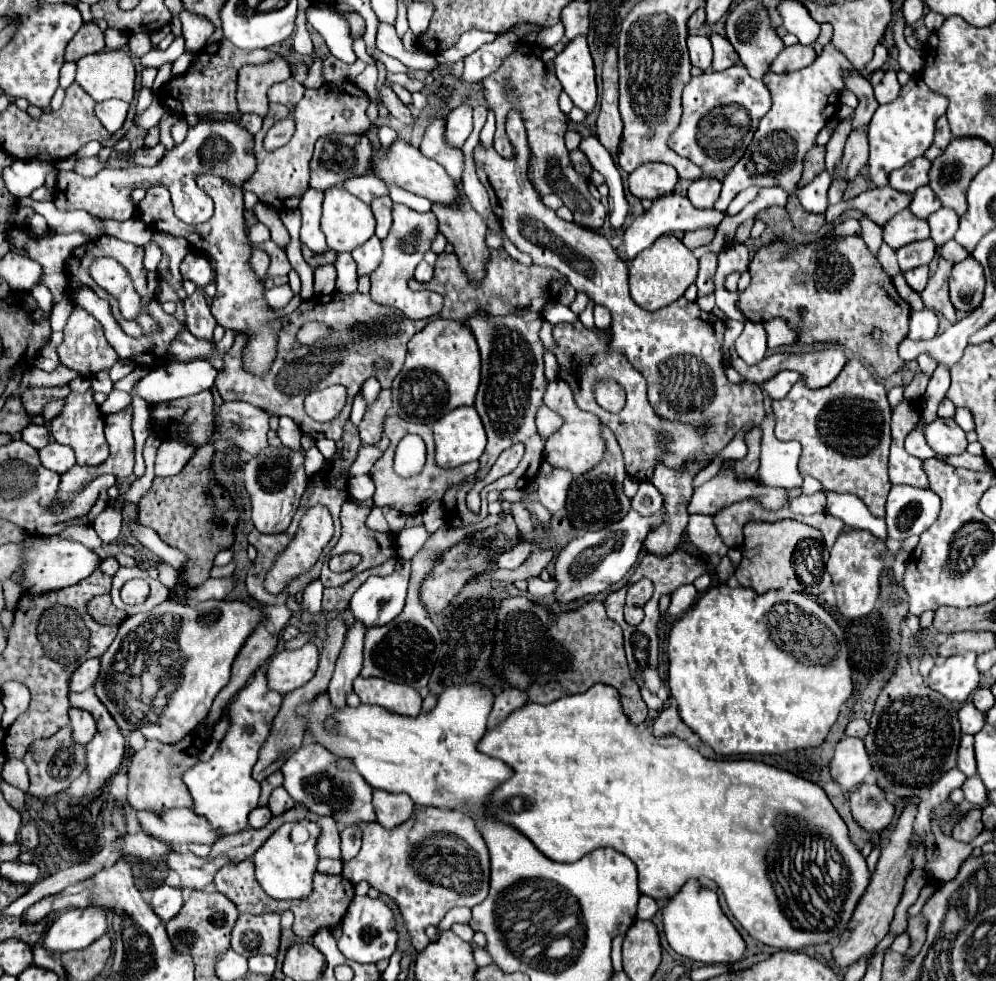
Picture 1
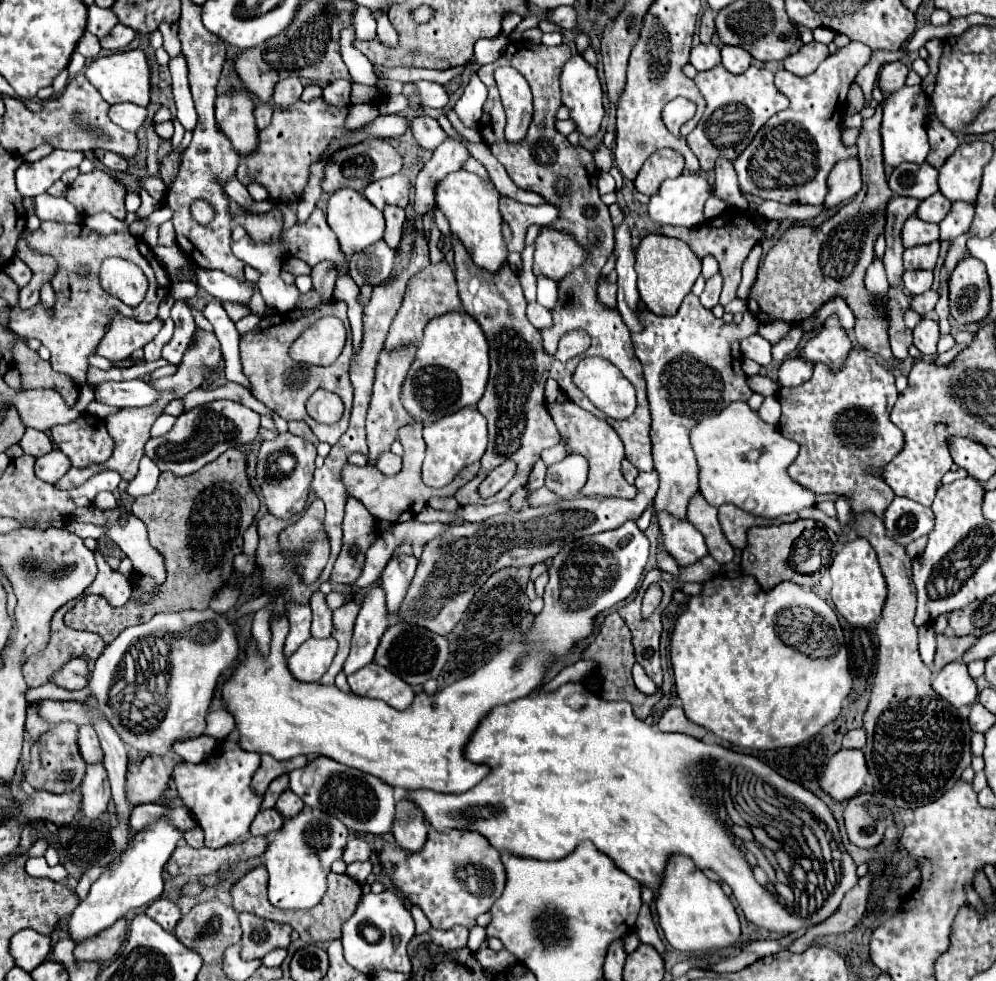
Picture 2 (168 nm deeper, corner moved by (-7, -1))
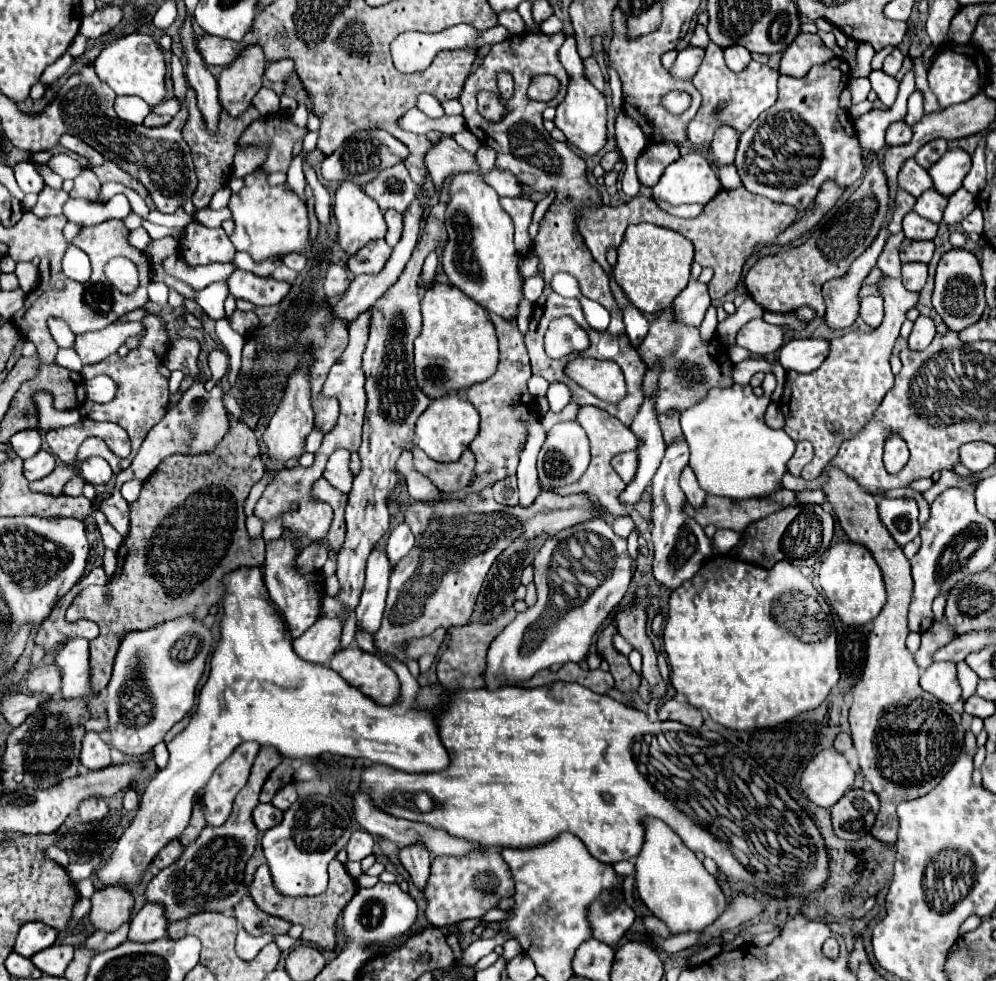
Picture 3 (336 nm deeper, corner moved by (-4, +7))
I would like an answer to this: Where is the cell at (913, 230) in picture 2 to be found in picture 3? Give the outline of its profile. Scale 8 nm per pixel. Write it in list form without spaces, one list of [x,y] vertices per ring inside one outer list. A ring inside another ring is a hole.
[[[911,211],[903,219],[903,233],[907,239],[933,239],[937,235],[937,225]]]

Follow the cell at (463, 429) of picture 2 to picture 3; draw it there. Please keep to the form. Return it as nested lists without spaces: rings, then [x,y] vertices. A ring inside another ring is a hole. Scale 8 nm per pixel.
[[[445,395],[445,399],[435,399],[427,411],[417,419],[415,427],[415,443],[439,463],[451,463],[461,457],[461,453],[469,447],[479,431],[479,413],[477,409],[459,395]]]

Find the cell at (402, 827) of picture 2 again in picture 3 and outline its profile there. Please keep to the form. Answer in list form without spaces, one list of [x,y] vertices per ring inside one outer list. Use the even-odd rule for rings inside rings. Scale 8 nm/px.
[[[413,845],[407,849],[399,851],[399,859],[403,863],[403,867],[409,871],[413,885],[423,891],[429,879],[429,867],[431,867],[431,859],[429,859],[429,851],[423,849],[421,845]]]

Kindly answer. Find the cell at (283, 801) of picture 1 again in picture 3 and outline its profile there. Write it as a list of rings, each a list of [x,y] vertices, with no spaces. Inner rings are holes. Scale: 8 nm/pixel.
[[[289,783],[289,785],[285,785],[281,791],[277,791],[277,795],[273,797],[273,801],[271,801],[271,803],[273,803],[277,809],[285,811],[285,809],[289,809],[289,807],[295,803],[295,799],[297,799],[295,785],[293,785],[293,783]]]

